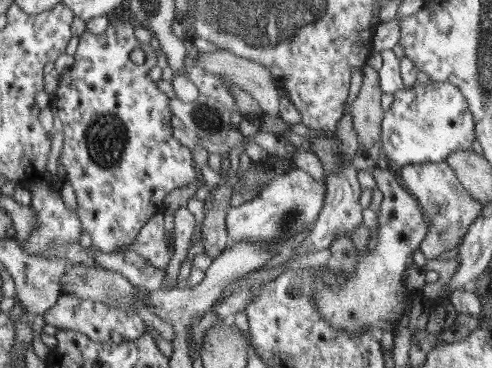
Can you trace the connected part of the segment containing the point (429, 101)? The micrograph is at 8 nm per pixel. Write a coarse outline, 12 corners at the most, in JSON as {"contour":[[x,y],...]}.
{"contour":[[415,81],[384,112],[382,160],[446,161],[476,141],[467,99]]}

